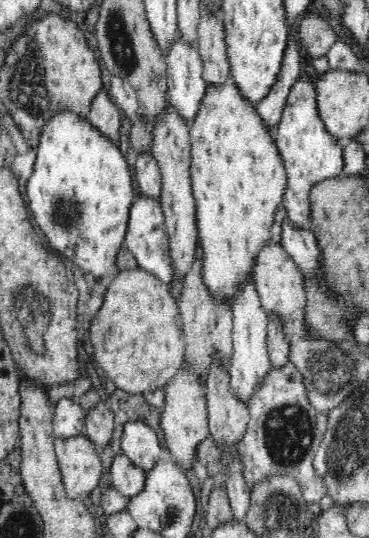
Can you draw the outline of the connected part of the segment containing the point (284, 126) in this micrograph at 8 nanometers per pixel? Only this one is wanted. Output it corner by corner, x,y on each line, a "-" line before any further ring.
300,74
295,83
291,85
289,96
281,115
281,121
277,124
273,138
276,148
279,150
284,169
287,174
287,185
281,203
287,210
287,219
297,228
307,227
310,223
310,191
319,181
329,180
342,174
343,169
343,144
340,139
332,136
324,126
320,118
317,106
316,86
309,79
309,74

